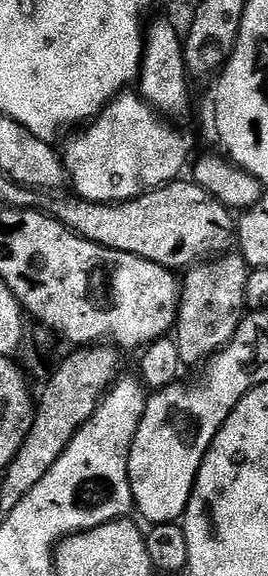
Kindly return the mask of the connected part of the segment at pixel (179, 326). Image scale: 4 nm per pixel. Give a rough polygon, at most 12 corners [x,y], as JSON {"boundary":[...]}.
{"boundary":[[241,253],[199,263],[180,283],[183,368],[232,341],[248,311]]}

